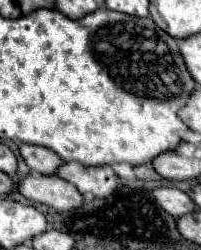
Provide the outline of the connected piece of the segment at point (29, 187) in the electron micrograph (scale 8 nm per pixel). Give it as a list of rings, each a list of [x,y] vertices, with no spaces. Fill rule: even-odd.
[[[28,175],[18,183],[18,191],[36,203],[44,203],[58,213],[68,213],[84,205],[82,193],[68,181],[60,179],[58,175],[44,177],[44,175]]]

